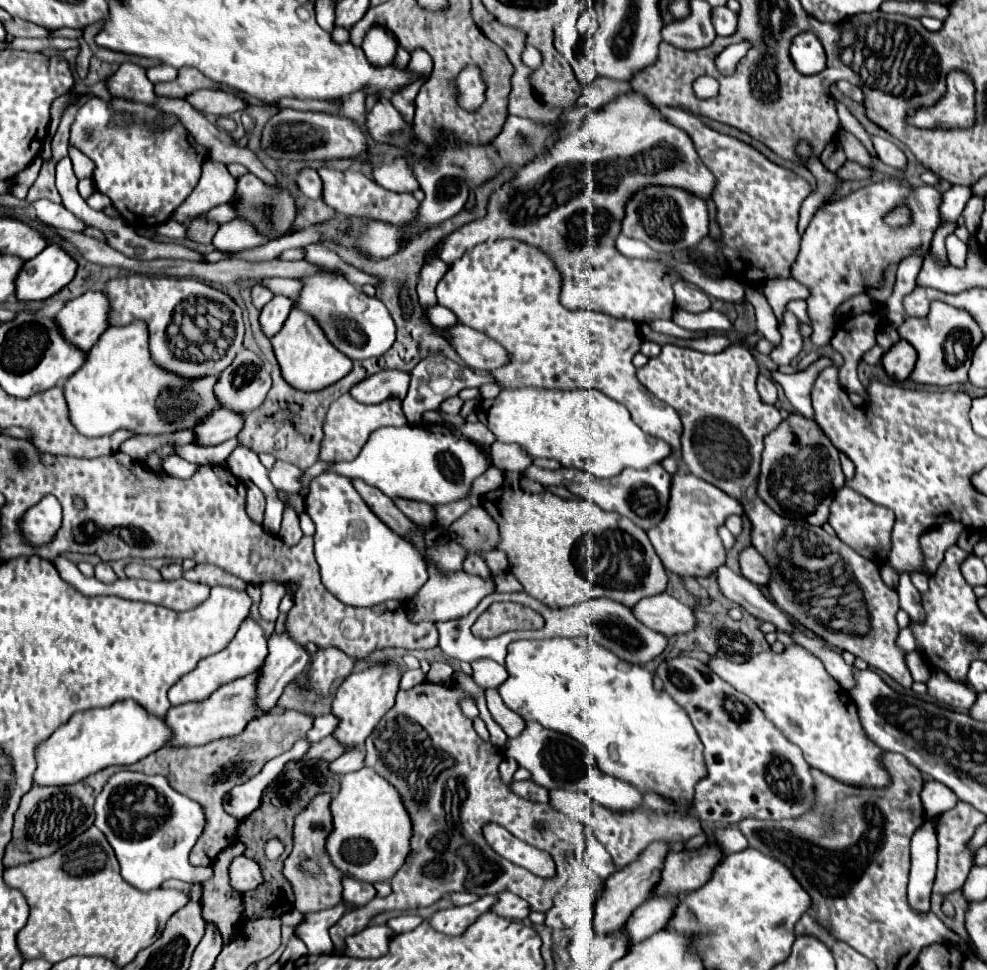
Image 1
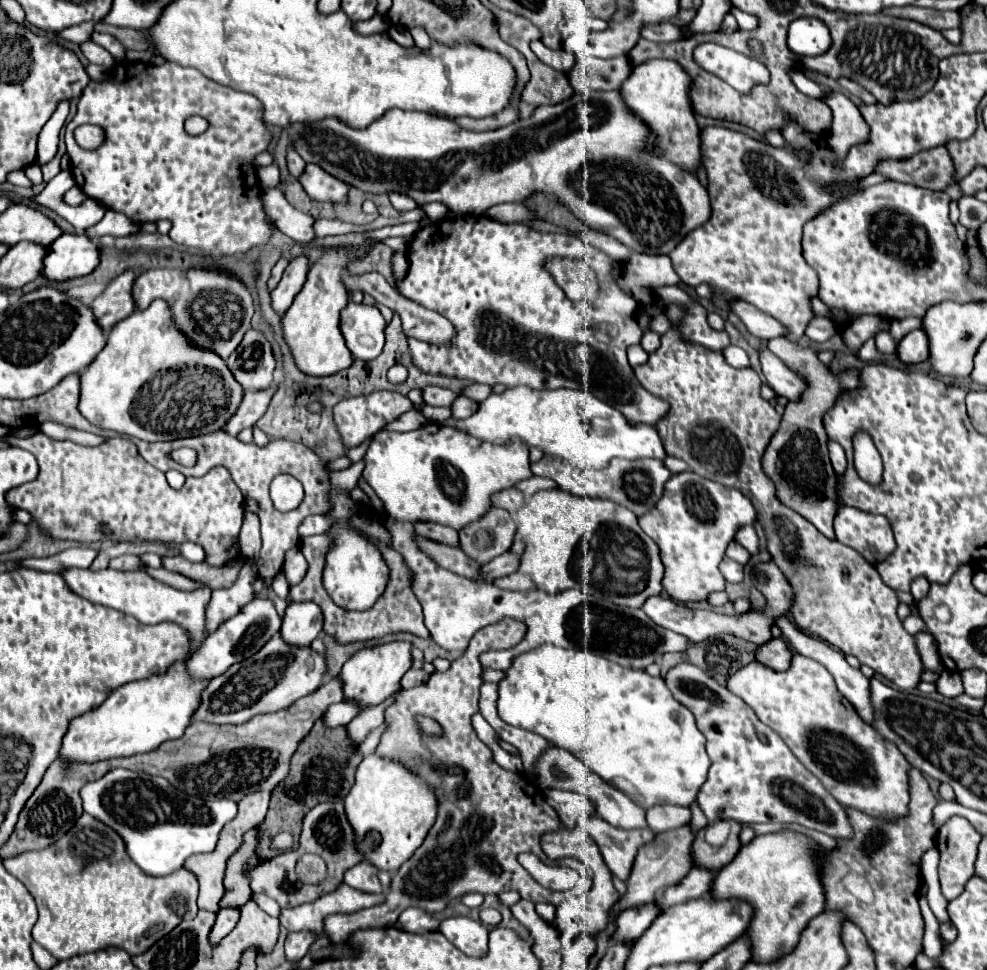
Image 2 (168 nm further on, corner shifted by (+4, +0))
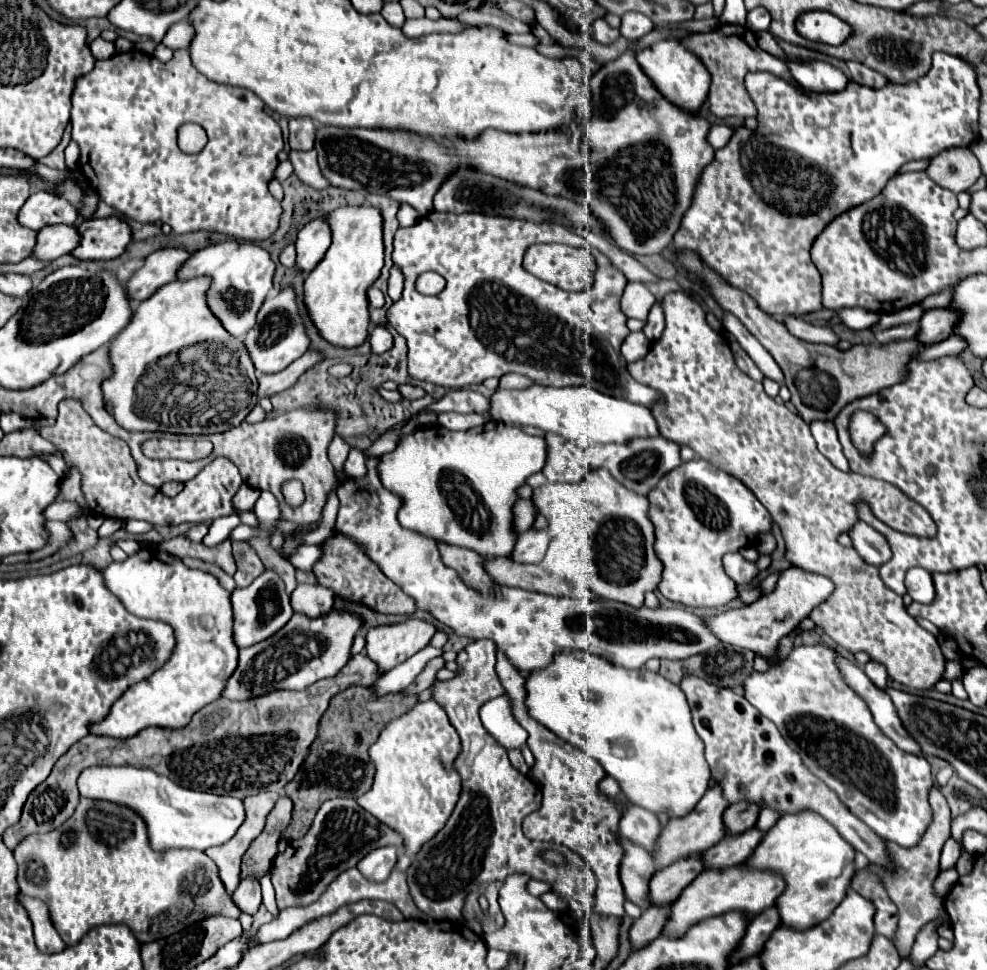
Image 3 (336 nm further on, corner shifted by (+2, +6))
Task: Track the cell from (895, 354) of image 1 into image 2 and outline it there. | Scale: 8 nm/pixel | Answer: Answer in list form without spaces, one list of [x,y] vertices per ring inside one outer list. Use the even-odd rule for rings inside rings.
[[[912,330],[904,340],[898,342],[898,356],[906,364],[918,364],[928,360],[928,336],[924,330]]]

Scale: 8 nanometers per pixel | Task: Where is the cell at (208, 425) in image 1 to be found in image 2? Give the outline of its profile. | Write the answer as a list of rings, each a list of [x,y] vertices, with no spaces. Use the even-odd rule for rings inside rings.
[[[272,384],[272,386],[268,386],[264,390],[256,390],[256,392],[246,392],[236,416],[232,416],[232,420],[228,420],[224,430],[232,432],[232,436],[236,436],[240,430],[252,428],[264,416],[276,390],[278,390],[278,384]]]

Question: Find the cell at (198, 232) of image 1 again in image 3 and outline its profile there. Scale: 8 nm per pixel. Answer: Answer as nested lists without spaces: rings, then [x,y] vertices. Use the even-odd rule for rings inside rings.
[[[186,48],[176,50],[174,58],[170,62],[160,62],[158,58],[148,56],[144,52],[138,52],[138,50],[114,54],[108,60],[98,60],[94,70],[88,72],[86,76],[78,78],[78,82],[76,82],[76,90],[74,90],[74,96],[72,96],[72,116],[70,116],[70,122],[72,122],[72,140],[80,146],[80,158],[78,158],[76,170],[86,178],[90,190],[94,190],[108,206],[112,206],[114,210],[120,210],[128,218],[132,218],[136,222],[166,222],[166,224],[172,226],[172,230],[176,234],[188,234],[188,232],[206,230],[206,232],[220,232],[220,234],[234,236],[234,238],[248,240],[248,242],[266,240],[266,238],[270,238],[278,230],[278,222],[280,222],[280,216],[282,216],[282,206],[268,192],[268,184],[270,184],[274,168],[278,164],[278,152],[284,148],[282,130],[280,130],[278,122],[270,114],[264,112],[264,102],[256,94],[252,94],[250,90],[216,84],[216,82],[210,82],[206,76],[198,74],[198,70],[194,70],[194,66],[190,62],[190,54],[188,54]],[[184,122],[198,122],[200,126],[204,126],[204,130],[208,134],[208,144],[204,146],[202,152],[198,152],[198,154],[184,154],[178,148],[178,144],[176,144],[176,130]]]

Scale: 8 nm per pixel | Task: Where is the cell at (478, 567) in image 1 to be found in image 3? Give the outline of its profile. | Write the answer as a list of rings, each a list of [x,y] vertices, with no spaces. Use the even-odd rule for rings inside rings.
[[[518,500],[512,508],[512,514],[514,514],[514,532],[516,534],[526,532],[532,526],[534,518],[536,518],[532,500]]]

